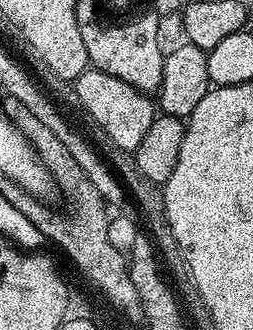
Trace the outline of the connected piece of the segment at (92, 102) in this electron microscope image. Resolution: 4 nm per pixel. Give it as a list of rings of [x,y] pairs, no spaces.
[[[89,68],[75,79],[76,94],[88,114],[108,133],[108,138],[120,150],[134,152],[138,144],[142,144],[142,136],[146,136],[146,128],[150,128],[154,117],[154,102],[147,93],[135,90],[130,84],[118,80],[118,76],[110,76],[106,72]]]

